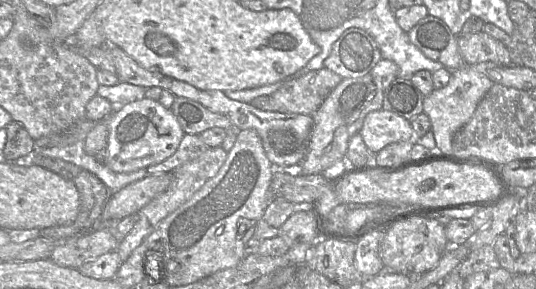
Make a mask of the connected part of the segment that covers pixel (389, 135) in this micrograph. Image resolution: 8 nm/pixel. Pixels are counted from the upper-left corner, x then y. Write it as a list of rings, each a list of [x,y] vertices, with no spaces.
[[[382,109],[368,113],[358,133],[374,155],[393,143],[417,141],[409,120]]]

